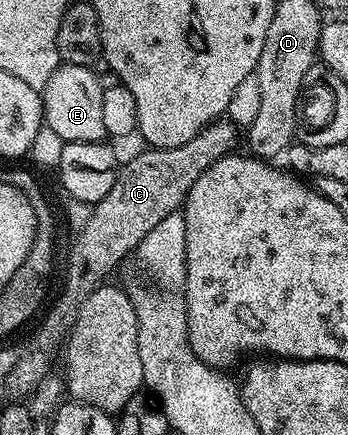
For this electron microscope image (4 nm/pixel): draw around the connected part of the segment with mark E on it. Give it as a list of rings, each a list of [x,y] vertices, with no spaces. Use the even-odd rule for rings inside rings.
[[[61,64],[59,69],[50,75],[50,79],[44,84],[42,96],[44,96],[44,121],[47,128],[53,129],[56,134],[66,141],[104,141],[108,137],[106,126],[102,123],[102,95],[105,86],[100,85],[98,78],[92,74],[89,66]]]

